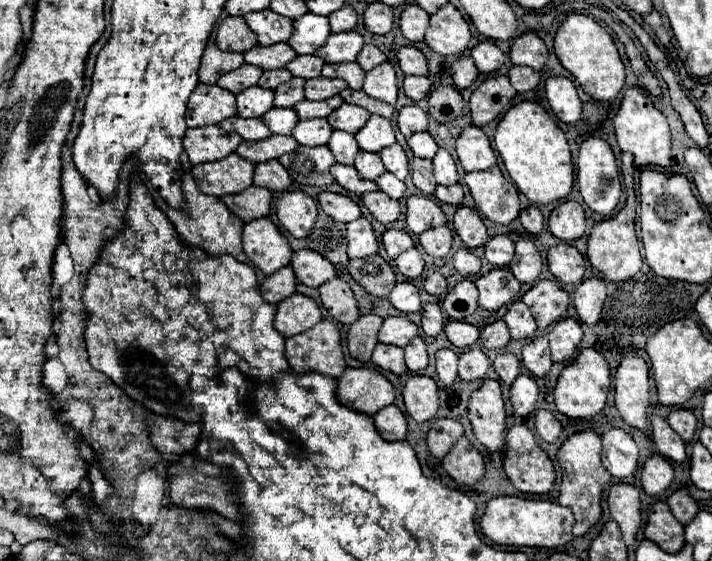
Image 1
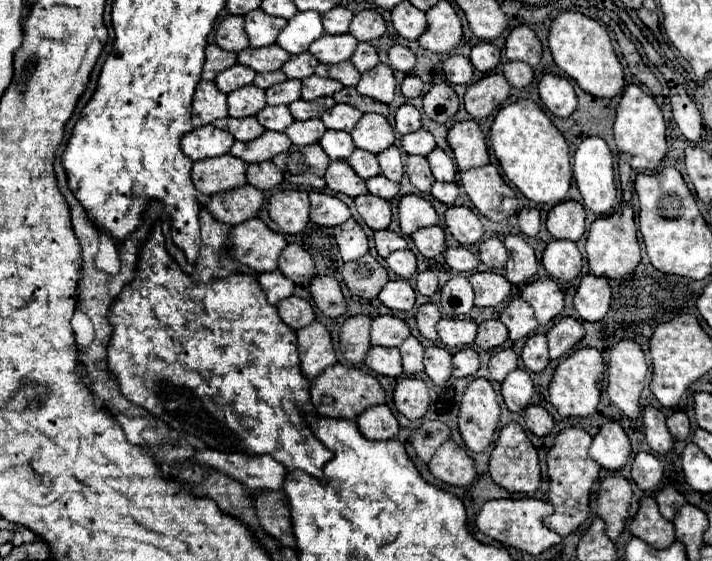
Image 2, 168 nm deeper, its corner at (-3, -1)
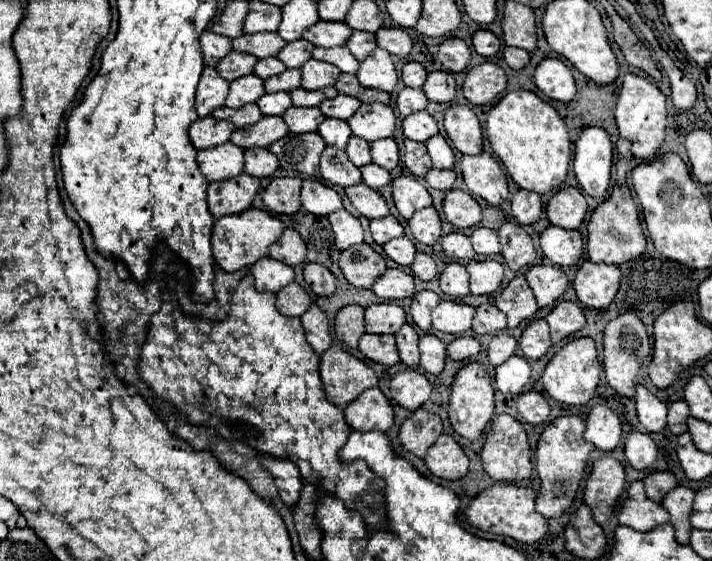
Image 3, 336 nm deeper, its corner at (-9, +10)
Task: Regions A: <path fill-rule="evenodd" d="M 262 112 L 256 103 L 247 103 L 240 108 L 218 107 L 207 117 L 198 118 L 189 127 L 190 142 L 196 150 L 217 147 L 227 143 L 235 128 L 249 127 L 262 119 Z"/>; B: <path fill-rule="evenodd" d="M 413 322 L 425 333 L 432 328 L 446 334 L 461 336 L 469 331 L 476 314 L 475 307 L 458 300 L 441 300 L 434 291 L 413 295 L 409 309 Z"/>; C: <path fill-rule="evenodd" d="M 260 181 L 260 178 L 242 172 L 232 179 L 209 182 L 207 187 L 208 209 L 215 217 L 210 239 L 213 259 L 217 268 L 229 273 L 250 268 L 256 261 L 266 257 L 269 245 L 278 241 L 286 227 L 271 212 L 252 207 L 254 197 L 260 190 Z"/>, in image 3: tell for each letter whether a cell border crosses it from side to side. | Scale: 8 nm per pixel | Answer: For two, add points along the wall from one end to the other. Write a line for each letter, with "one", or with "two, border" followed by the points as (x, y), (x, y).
A: two, border (210, 115), (216, 119), (225, 119), (235, 127)
B: two, border (441, 300), (430, 311), (431, 326)
C: two, border (251, 207), (238, 213), (225, 214), (215, 219)

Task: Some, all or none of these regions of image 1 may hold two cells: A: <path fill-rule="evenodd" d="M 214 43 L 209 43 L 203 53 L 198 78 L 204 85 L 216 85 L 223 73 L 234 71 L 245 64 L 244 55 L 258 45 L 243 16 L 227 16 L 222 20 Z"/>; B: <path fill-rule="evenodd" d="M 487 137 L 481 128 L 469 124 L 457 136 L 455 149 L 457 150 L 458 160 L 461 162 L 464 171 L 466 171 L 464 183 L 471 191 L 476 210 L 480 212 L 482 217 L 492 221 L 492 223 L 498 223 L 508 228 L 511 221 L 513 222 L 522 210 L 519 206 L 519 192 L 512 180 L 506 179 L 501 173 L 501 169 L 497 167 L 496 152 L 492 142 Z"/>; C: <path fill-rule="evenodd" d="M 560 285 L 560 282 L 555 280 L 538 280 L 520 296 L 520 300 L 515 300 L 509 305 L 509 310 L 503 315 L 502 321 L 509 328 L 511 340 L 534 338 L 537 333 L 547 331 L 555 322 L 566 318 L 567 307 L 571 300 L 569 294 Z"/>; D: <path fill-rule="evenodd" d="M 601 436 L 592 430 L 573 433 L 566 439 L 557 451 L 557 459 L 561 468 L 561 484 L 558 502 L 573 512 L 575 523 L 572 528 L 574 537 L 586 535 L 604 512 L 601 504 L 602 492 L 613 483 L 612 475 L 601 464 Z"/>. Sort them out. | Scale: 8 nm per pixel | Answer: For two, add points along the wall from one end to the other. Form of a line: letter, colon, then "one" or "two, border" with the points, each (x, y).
A: two, border (213, 43), (222, 50), (242, 53)
B: two, border (495, 164), (488, 168), (466, 172)
C: two, border (520, 299), (530, 310), (539, 331)
D: one

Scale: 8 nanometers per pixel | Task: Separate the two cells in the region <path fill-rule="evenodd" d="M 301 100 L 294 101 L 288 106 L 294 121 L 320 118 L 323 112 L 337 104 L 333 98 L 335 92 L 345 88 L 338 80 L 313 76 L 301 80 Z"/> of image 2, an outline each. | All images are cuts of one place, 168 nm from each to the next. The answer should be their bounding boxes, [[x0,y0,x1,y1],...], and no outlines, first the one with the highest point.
[[301,73,345,101],[288,97,337,121]]

